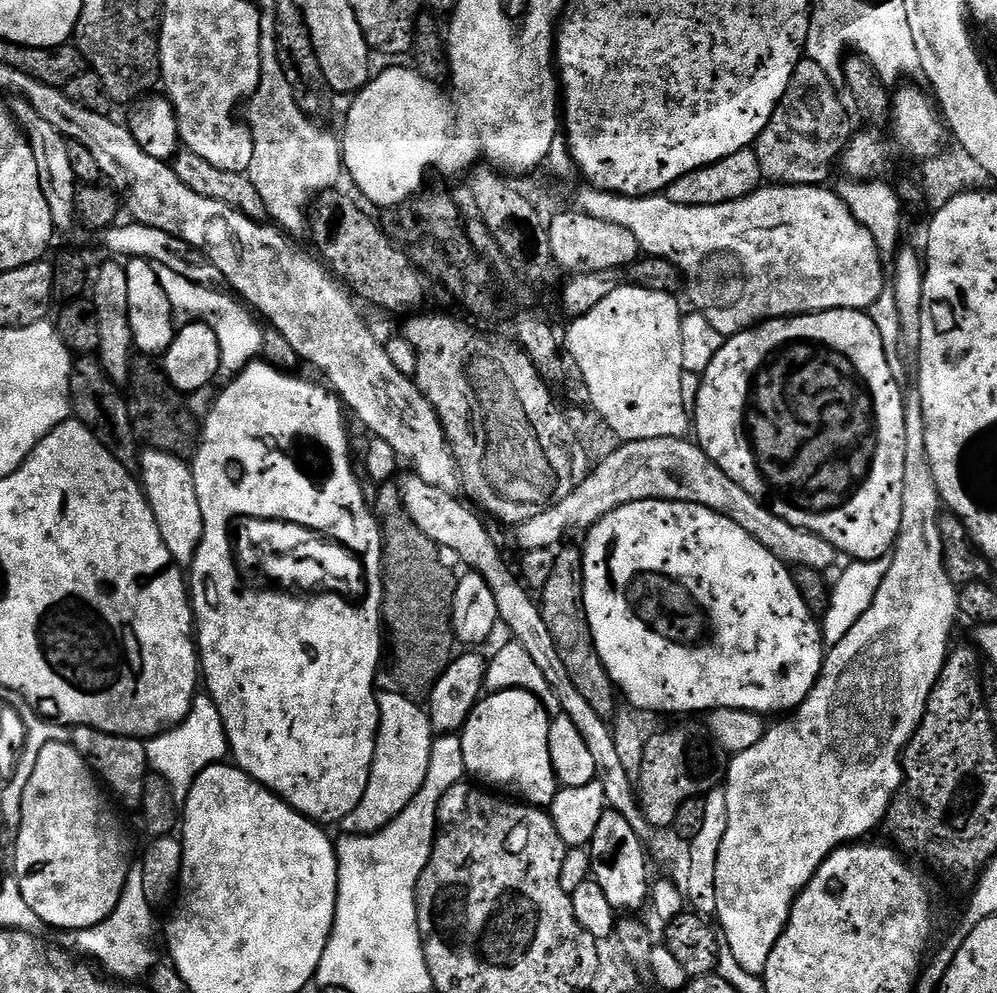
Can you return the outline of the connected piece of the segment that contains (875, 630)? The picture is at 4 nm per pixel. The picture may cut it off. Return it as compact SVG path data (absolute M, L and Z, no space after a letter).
M909 387L904 393L904 413L906 414L906 470L902 474L902 526L900 527L900 536L896 539L896 547L891 553L890 559L892 565L890 570L886 570L886 578L882 578L882 586L878 586L878 594L874 598L874 602L870 606L870 610L866 610L866 614L862 614L862 618L856 623L850 630L850 634L846 634L846 638L842 638L842 642L831 645L827 649L824 657L824 665L820 671L820 676L816 679L816 685L810 690L810 694L806 697L802 703L795 708L795 710L781 724L776 724L765 731L764 737L762 737L758 743L754 746L750 746L750 750L745 752L737 752L731 757L730 763L726 768L726 787L724 793L726 794L726 814L728 815L728 821L726 822L726 834L722 837L722 850L718 850L718 874L716 875L716 889L718 890L718 906L716 907L715 919L720 920L718 923L719 931L722 933L723 943L730 946L730 954L734 954L734 958L737 962L742 965L742 970L746 970L750 974L755 976L763 977L764 971L766 970L766 962L770 962L770 950L774 950L774 946L778 942L778 938L784 933L784 927L786 922L790 918L790 910L792 904L796 901L796 896L800 893L803 888L810 882L810 878L814 878L814 874L818 870L818 866L822 866L822 862L826 862L826 858L836 848L842 848L846 844L853 842L860 842L865 839L864 836L867 832L872 832L878 826L883 825L884 818L888 814L888 807L892 804L892 799L896 797L896 792L900 789L900 784L904 780L904 766L902 763L902 757L904 750L907 748L909 741L912 740L913 734L916 732L916 728L922 722L924 717L924 711L928 705L928 699L930 694L934 690L934 686L938 682L940 677L940 671L944 669L944 661L948 658L950 651L950 645L948 645L948 639L952 636L952 627L955 626L956 620L958 621L958 588L957 585L952 583L952 579L948 576L948 571L944 565L944 551L942 550L942 534L938 530L938 522L940 521L940 514L942 511L942 501L940 499L940 491L938 486L934 482L934 474L932 473L932 464L928 461L928 455L926 454L926 422L924 421L924 415L922 414L922 398L920 397L919 387Z

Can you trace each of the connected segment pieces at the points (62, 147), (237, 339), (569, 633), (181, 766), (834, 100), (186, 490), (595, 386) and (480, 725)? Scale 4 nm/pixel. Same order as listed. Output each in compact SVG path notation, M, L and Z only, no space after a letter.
M16 98L11 101L12 117L16 119L20 129L30 142L30 150L34 150L34 162L38 162L38 182L42 186L42 194L46 194L46 206L50 206L50 218L53 229L68 232L72 223L77 223L76 215L76 189L78 181L74 174L74 166L70 166L69 141L46 118L42 118L30 106L27 100Z
M157 267L156 274L170 300L177 325L203 323L214 330L215 336L219 338L220 368L223 379L233 378L245 364L251 363L261 355L264 346L263 327L256 324L252 318L253 313L233 295L230 297L222 292L216 292L220 290L213 287L201 288L189 279L182 278L180 274L174 274L174 270Z
M563 545L555 553L552 574L540 591L540 613L546 626L549 627L550 634L554 638L554 646L557 647L558 658L561 659L562 666L565 667L572 683L577 687L602 688L611 680L596 650L589 620L584 612L583 549L579 545L565 546Z
M198 694L192 700L192 711L176 727L153 736L144 745L148 755L151 771L163 776L171 786L177 802L188 798L188 792L196 781L196 775L206 770L211 764L219 764L229 755L228 735L222 722L222 714L218 714L218 706L207 694Z
M801 58L796 64L794 74L790 78L790 86L786 86L786 94L778 102L770 122L762 130L762 134L756 139L754 151L758 158L760 175L769 185L772 186L820 186L832 172L832 167L837 167L838 161L844 155L844 148L854 135L852 120L840 101L837 85L818 66L818 62Z
M145 447L138 457L138 479L148 499L154 522L162 534L166 550L174 557L175 563L187 565L196 555L202 542L202 506L198 502L198 490L194 486L194 474L187 459L176 456L173 452L163 452L160 448Z
M622 286L614 290L614 294L602 298L594 310L587 312L585 316L577 316L571 321L572 325L568 328L568 333L563 333L562 344L566 349L567 355L576 363L575 371L584 379L584 385L588 391L588 404L597 412L597 417L601 421L607 416L650 416L650 430L690 430L690 404L684 401L684 379L686 373L682 364L682 311L680 304L676 301L675 295L667 292L655 292L635 286Z
M505 688L503 692L485 695L476 701L474 710L468 715L468 721L459 733L459 738L462 742L465 773L472 775L473 772L477 781L485 780L480 782L485 785L493 784L488 785L493 789L509 788L513 797L533 806L551 805L552 799L556 797L558 785L554 766L550 762L550 713L544 708L540 697L533 692L527 692L525 688Z

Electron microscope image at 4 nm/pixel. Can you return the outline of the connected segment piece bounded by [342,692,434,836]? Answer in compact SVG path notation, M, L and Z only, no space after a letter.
M380 692L376 701L380 707L380 729L376 735L374 762L362 802L358 802L358 806L354 806L342 821L343 831L349 836L368 836L394 822L394 818L410 806L414 794L422 790L426 770L430 770L430 750L434 739L431 715L425 709L423 712L417 701L402 698L402 694Z

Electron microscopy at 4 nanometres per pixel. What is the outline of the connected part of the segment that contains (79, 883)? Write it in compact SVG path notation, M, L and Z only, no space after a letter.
M52 740L49 744L44 744L40 748L40 753L36 756L36 761L32 764L32 773L22 784L20 793L20 829L17 832L15 843L15 863L14 871L18 884L18 890L21 891L22 898L25 899L26 906L34 910L34 914L40 920L41 925L49 924L52 928L61 928L64 932L75 934L84 932L88 928L98 926L104 919L110 915L118 906L118 902L124 893L124 887L128 881L128 840L124 837L124 832L120 829L120 820L112 813L112 808L108 805L109 797L94 771L93 765L86 759L84 753L72 747L71 743L60 740Z

